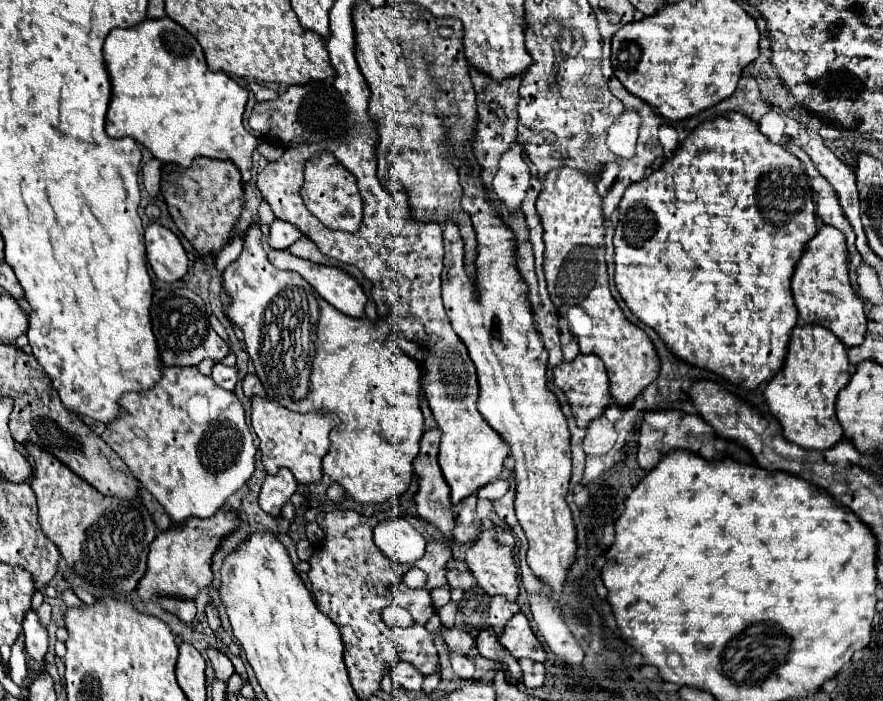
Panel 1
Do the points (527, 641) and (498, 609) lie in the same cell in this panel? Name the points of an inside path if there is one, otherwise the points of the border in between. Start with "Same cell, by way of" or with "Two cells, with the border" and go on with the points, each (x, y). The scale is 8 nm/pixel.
Two cells, with the border (501, 636), (504, 632), (504, 629), (506, 628), (506, 625), (508, 624), (508, 621), (511, 621), (512, 617), (515, 617), (516, 613), (520, 612)

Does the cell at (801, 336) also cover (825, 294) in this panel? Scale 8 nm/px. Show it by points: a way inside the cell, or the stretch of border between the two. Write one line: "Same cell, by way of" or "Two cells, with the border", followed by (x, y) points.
Two cells, with the border (797, 326), (823, 325), (849, 348)

